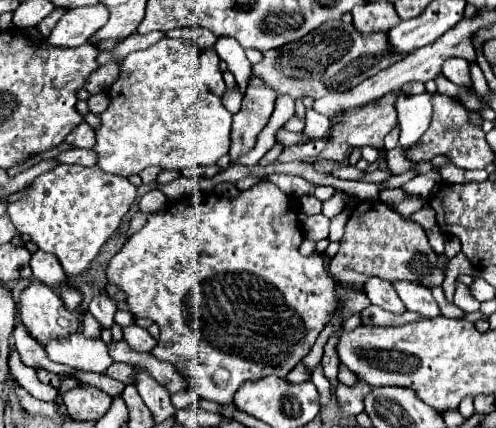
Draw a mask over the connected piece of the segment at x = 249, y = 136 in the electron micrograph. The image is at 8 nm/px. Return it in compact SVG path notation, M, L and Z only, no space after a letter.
M253 79L243 97L243 107L237 115L233 115L231 125L231 161L239 159L247 151L253 149L259 131L267 125L275 107L275 91L265 87L263 81Z

